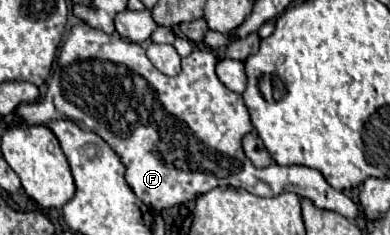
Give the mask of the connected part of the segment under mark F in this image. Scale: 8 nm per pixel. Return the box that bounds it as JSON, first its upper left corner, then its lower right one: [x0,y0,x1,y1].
[17,23,359,219]

